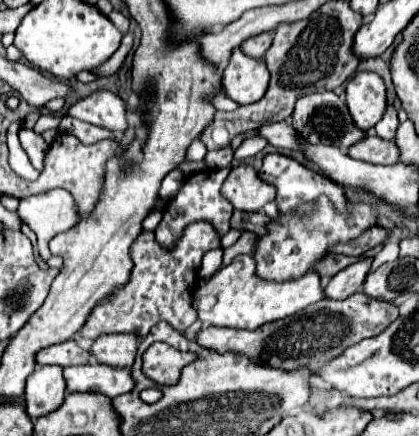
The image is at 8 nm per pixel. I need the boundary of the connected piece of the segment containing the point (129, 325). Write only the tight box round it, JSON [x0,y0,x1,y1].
[79,221,219,339]

